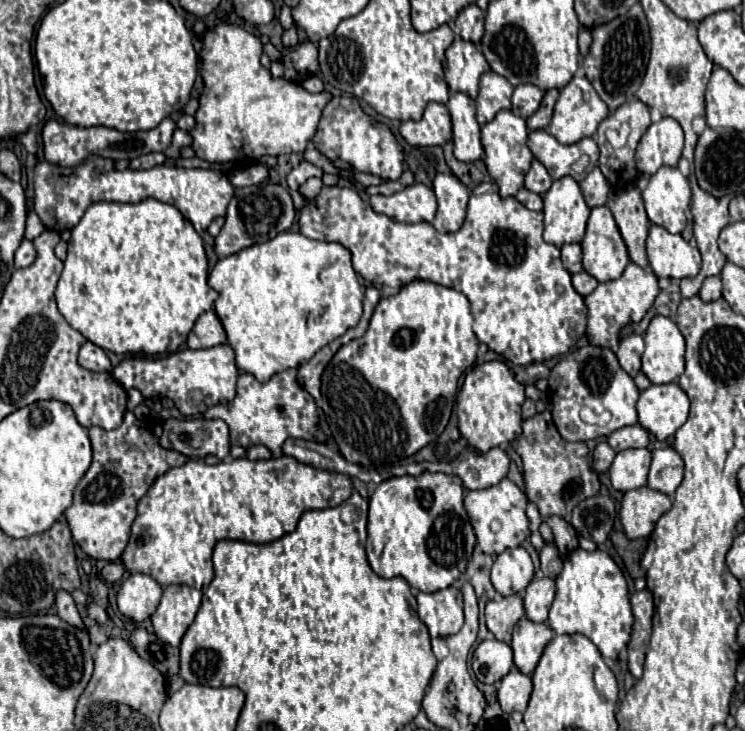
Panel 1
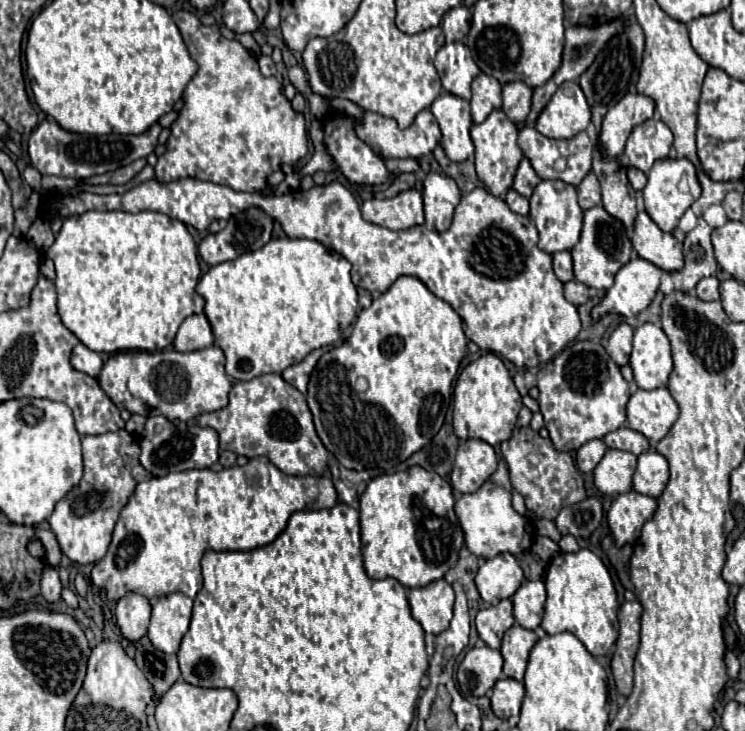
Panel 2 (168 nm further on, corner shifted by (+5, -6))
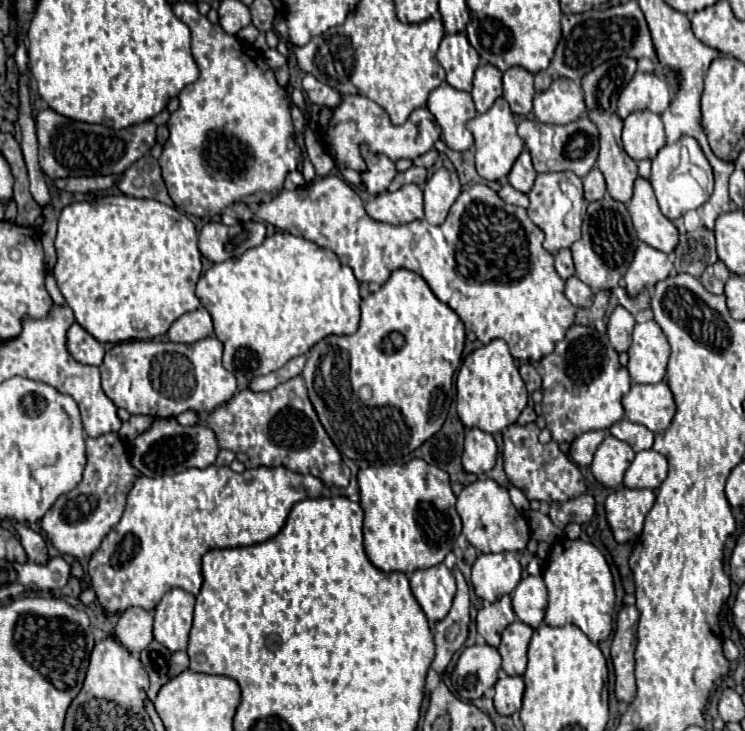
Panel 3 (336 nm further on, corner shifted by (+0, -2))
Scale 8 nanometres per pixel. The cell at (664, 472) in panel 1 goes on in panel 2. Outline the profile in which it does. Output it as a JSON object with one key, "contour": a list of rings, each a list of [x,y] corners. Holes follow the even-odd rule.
{"contour":[[[649,450],[637,458],[637,468],[633,474],[635,492],[659,498],[667,480],[669,480],[669,464],[659,452]]]}

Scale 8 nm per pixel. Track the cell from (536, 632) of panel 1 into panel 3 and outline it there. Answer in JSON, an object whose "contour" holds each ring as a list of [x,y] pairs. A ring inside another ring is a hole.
{"contour":[[[516,620],[502,632],[502,644],[498,652],[502,656],[502,670],[510,676],[522,676],[526,672],[526,652],[534,630],[524,622]]]}

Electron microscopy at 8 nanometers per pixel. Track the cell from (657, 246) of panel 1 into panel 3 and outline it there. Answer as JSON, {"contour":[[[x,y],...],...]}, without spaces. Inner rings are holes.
{"contour":[[[638,178],[634,184],[634,196],[628,204],[634,230],[642,242],[646,242],[654,250],[662,250],[666,254],[674,252],[678,246],[678,230],[676,226],[660,212],[656,196],[648,180]]]}

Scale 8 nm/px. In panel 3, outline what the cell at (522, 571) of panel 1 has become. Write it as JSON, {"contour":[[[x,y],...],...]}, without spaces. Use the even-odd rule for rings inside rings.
{"contour":[[[512,552],[480,554],[472,566],[472,586],[478,598],[496,602],[520,582],[522,566]]]}

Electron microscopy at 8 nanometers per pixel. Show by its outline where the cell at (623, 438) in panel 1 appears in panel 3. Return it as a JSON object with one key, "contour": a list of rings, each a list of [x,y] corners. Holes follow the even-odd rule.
{"contour":[[[628,418],[616,422],[616,424],[610,428],[610,434],[612,434],[614,438],[630,444],[636,452],[652,448],[652,442],[654,442],[654,434],[652,434],[646,426],[636,424],[636,422],[630,422]]]}

